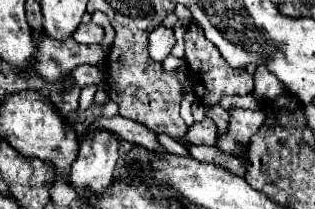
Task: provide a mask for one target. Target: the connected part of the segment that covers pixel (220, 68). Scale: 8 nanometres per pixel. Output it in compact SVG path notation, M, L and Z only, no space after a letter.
M190 23L186 35L184 35L184 45L186 45L186 63L188 63L188 73L192 73L192 81L194 81L194 93L196 99L202 105L216 105L224 95L248 95L254 91L254 79L246 69L232 69L224 57L220 57L220 51L216 49L216 45L212 45L200 25Z

